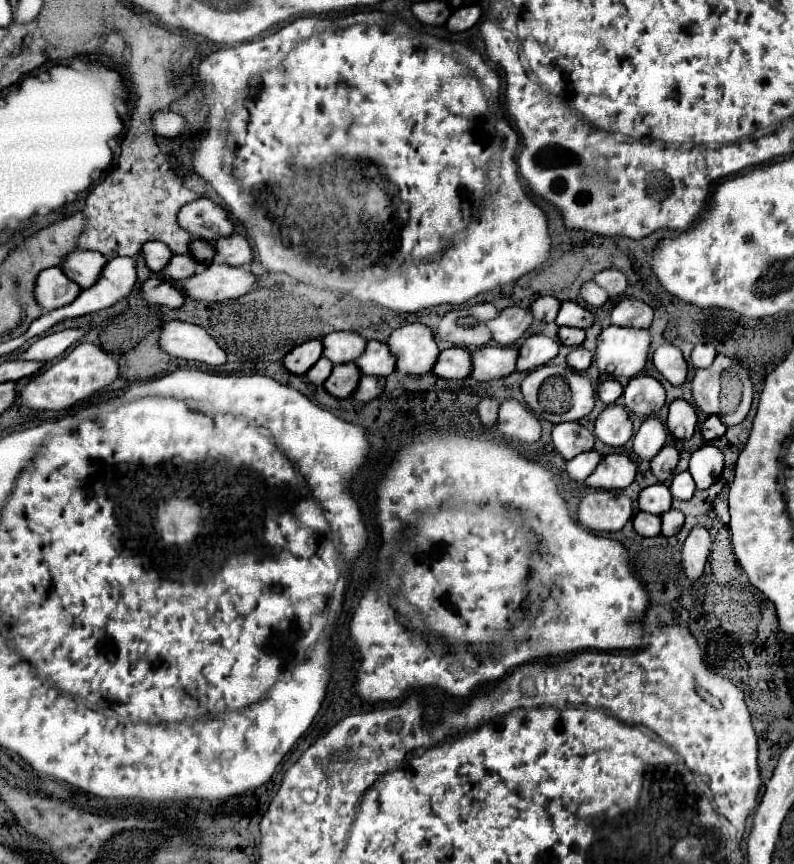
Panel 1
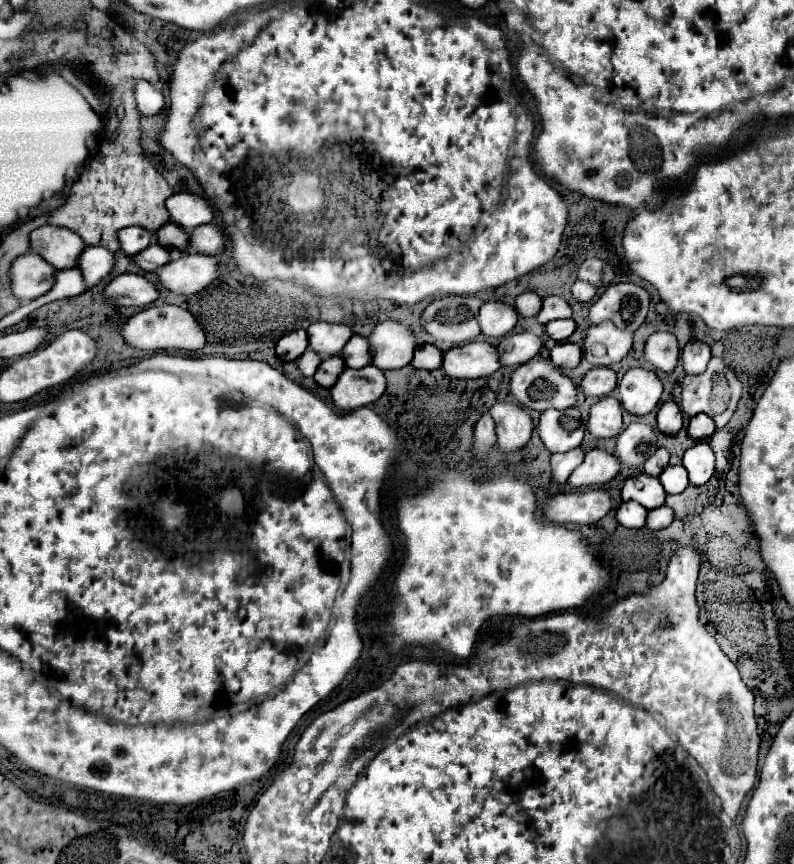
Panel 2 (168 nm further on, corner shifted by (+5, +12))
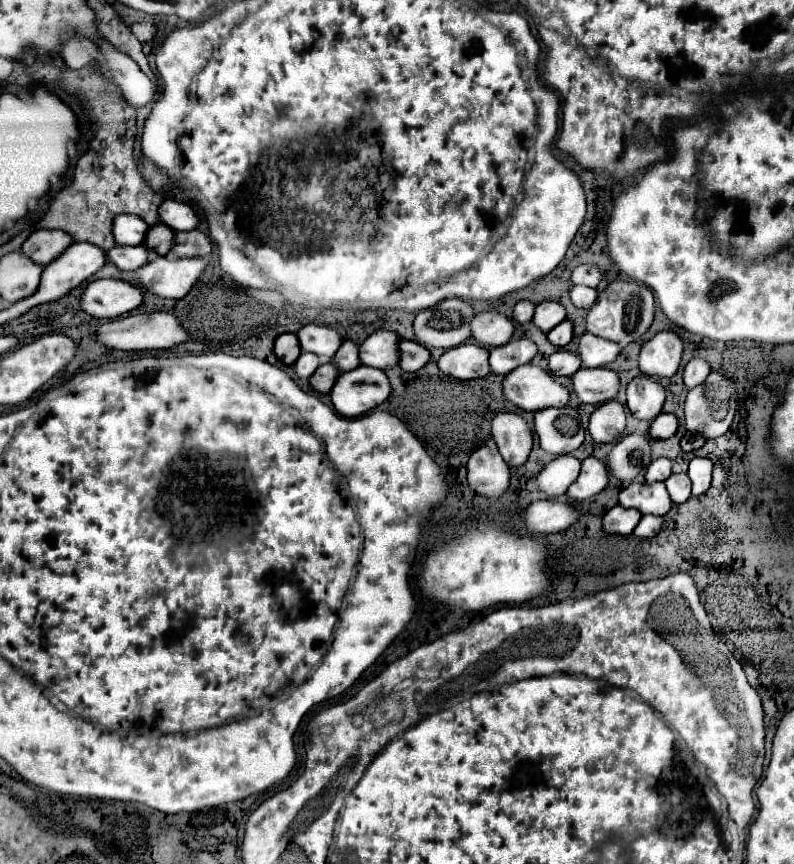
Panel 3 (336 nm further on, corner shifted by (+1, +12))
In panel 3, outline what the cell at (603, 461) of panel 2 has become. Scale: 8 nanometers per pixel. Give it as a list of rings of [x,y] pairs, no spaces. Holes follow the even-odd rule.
[[[590,456],[582,462],[580,476],[570,484],[568,496],[570,500],[586,500],[600,490],[604,490],[608,484],[608,468],[602,460]]]

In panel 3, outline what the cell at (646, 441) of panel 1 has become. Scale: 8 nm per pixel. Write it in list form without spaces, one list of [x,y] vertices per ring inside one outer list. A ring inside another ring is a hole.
[[[628,434],[618,444],[614,444],[608,454],[608,470],[618,480],[634,480],[652,462],[650,438],[642,434]]]

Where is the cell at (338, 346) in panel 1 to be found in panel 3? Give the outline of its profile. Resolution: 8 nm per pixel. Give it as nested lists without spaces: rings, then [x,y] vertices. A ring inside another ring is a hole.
[[[306,324],[302,330],[298,330],[298,340],[300,340],[300,346],[304,352],[332,358],[332,354],[336,354],[336,350],[340,348],[340,342],[344,338],[334,328]]]

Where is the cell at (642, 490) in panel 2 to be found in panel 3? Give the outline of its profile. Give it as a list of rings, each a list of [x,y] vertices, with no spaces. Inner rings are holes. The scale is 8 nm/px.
[[[632,482],[620,492],[620,504],[624,508],[636,508],[642,514],[664,516],[672,508],[672,500],[666,492],[664,482]]]

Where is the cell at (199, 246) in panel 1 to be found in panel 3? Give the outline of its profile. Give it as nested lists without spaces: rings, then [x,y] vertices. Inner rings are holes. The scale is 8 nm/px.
[[[156,224],[154,228],[148,230],[144,246],[154,250],[156,254],[164,256],[172,248],[172,242],[174,242],[174,230],[168,230],[168,226],[164,226],[164,224]]]

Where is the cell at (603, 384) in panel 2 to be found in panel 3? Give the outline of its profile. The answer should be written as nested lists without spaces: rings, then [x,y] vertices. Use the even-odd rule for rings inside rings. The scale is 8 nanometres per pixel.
[[[580,368],[572,376],[572,384],[582,404],[608,402],[620,390],[618,374],[608,368]]]

